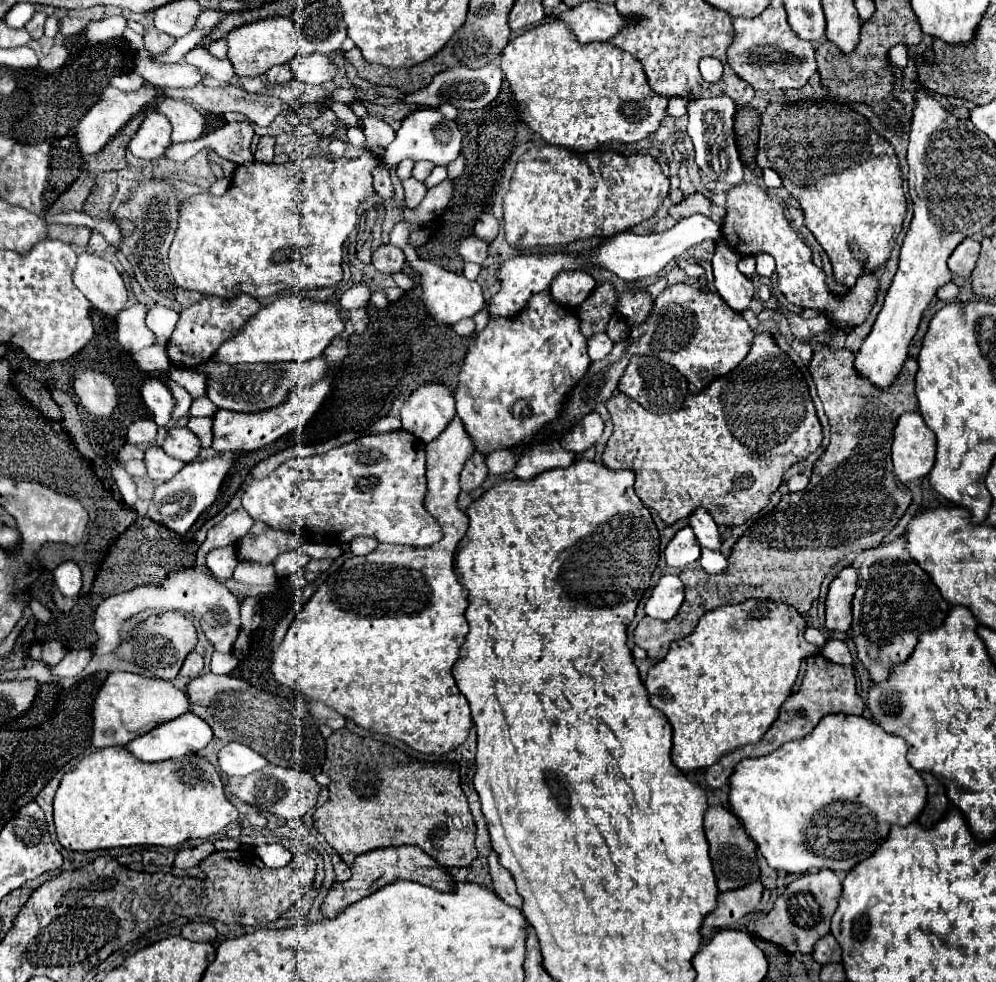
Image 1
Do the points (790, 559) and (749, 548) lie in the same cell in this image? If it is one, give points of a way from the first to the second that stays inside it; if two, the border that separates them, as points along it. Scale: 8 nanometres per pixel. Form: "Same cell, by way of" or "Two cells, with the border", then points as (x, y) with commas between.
Same cell, by way of (763, 557)

